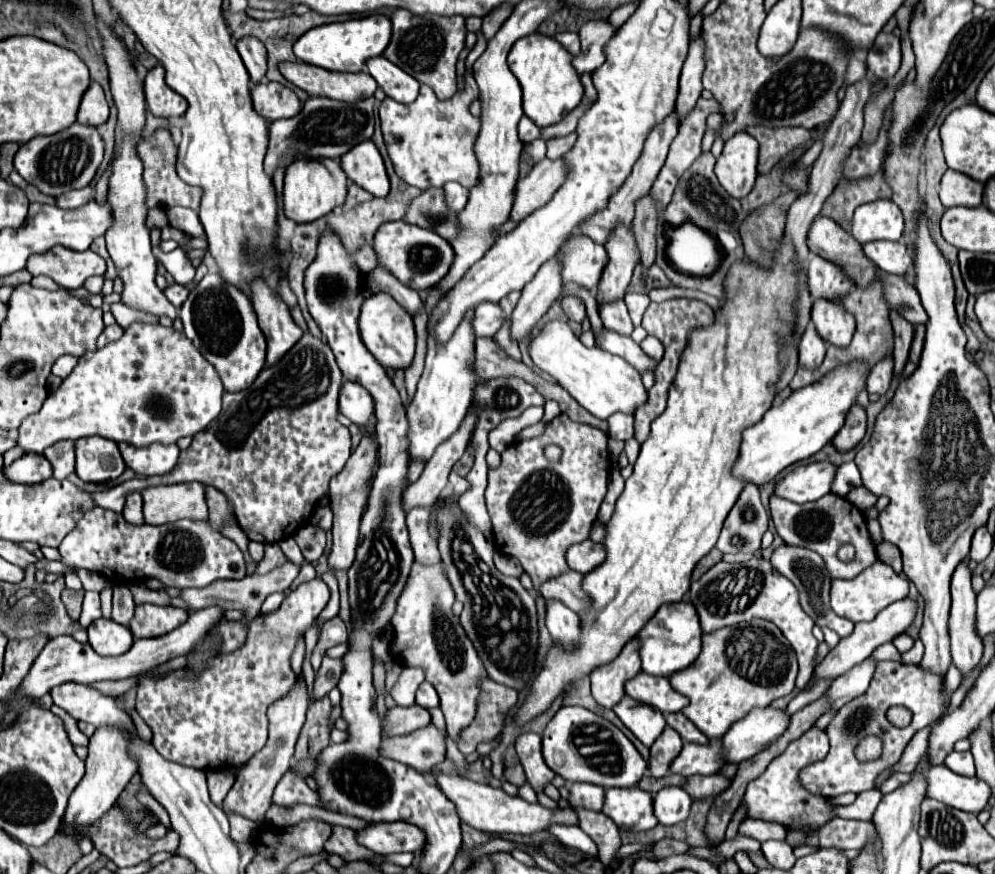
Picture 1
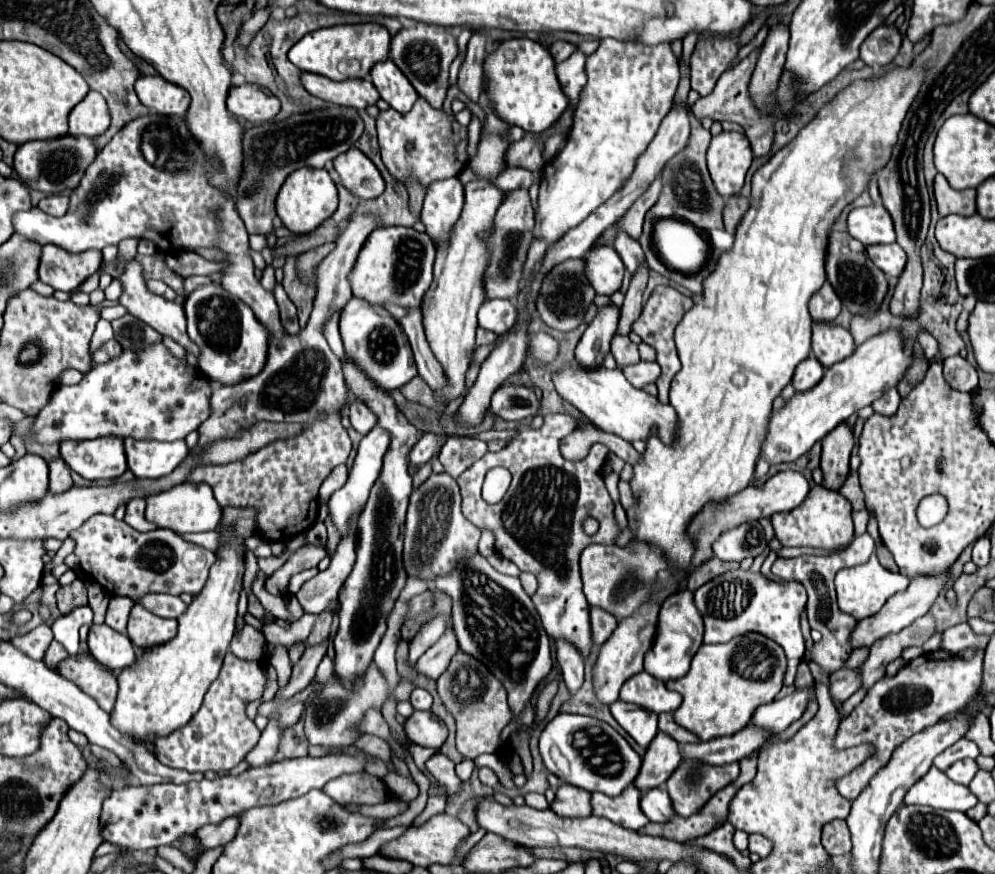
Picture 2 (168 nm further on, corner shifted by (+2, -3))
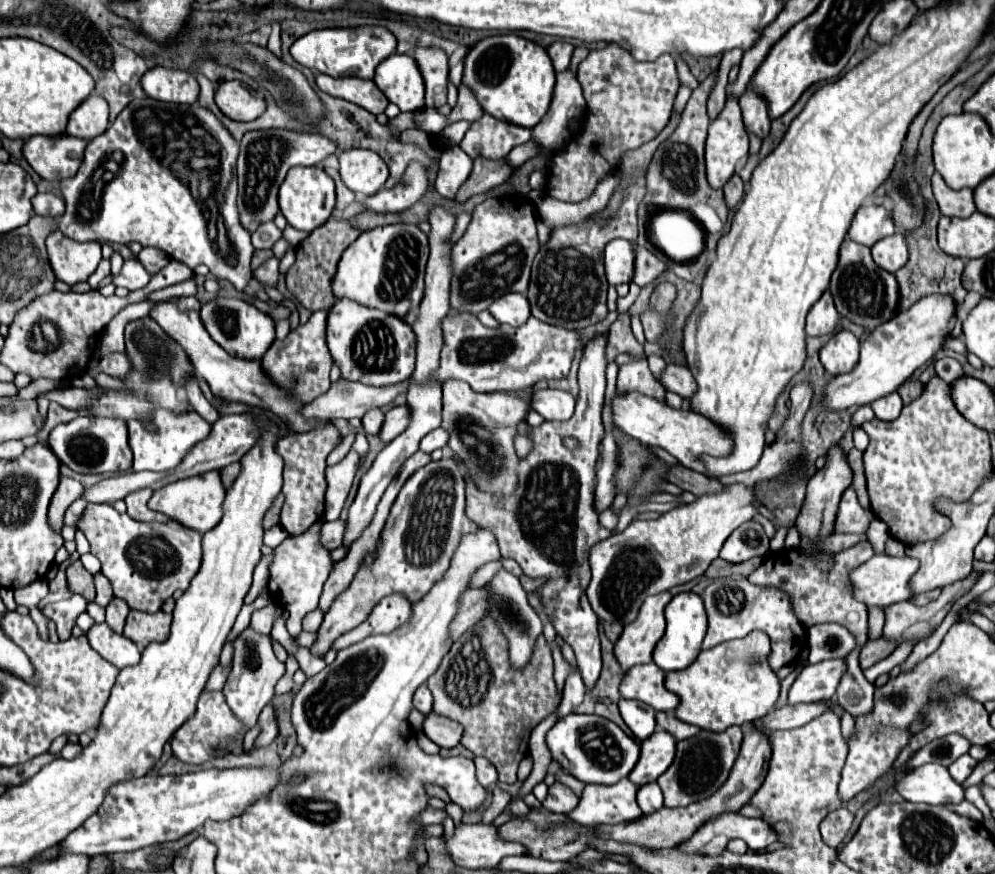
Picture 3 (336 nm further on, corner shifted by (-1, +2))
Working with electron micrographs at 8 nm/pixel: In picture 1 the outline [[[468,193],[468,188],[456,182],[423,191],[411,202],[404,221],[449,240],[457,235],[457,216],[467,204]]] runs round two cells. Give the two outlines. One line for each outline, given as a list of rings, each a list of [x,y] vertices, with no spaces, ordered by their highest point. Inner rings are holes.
[[[447,182],[443,185],[443,192],[448,210],[456,211],[457,214],[460,213],[468,201],[468,188],[462,187],[460,183]]]
[[[432,188],[413,199],[404,221],[437,232],[442,239],[449,240],[457,235],[457,216],[456,211],[448,210],[443,188]]]

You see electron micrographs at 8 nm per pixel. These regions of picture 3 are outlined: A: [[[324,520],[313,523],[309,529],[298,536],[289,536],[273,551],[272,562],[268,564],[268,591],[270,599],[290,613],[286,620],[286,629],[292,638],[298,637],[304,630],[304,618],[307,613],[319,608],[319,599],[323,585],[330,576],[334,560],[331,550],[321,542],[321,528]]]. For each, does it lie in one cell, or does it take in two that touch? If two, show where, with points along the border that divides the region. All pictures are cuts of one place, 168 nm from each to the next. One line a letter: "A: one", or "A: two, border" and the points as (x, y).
A: one

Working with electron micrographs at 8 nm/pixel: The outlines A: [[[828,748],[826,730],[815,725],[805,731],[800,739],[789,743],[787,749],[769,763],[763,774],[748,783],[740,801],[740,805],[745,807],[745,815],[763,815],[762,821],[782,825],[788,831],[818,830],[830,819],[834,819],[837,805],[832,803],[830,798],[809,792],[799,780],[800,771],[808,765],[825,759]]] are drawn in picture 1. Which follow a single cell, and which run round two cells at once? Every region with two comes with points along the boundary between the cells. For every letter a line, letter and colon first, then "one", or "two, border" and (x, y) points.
A: one

